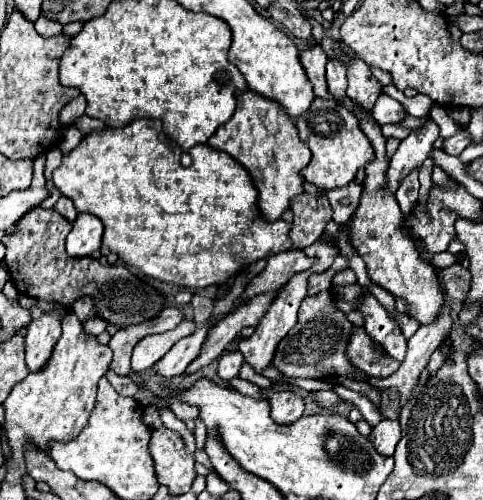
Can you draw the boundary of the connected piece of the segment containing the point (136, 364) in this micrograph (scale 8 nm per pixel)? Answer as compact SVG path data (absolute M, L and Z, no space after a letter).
M183 320L177 328L165 332L165 334L151 334L151 336L145 336L133 350L133 356L131 356L131 370L135 372L143 372L147 368L151 368L159 358L163 358L169 348L179 342L181 338L193 334L193 320Z

